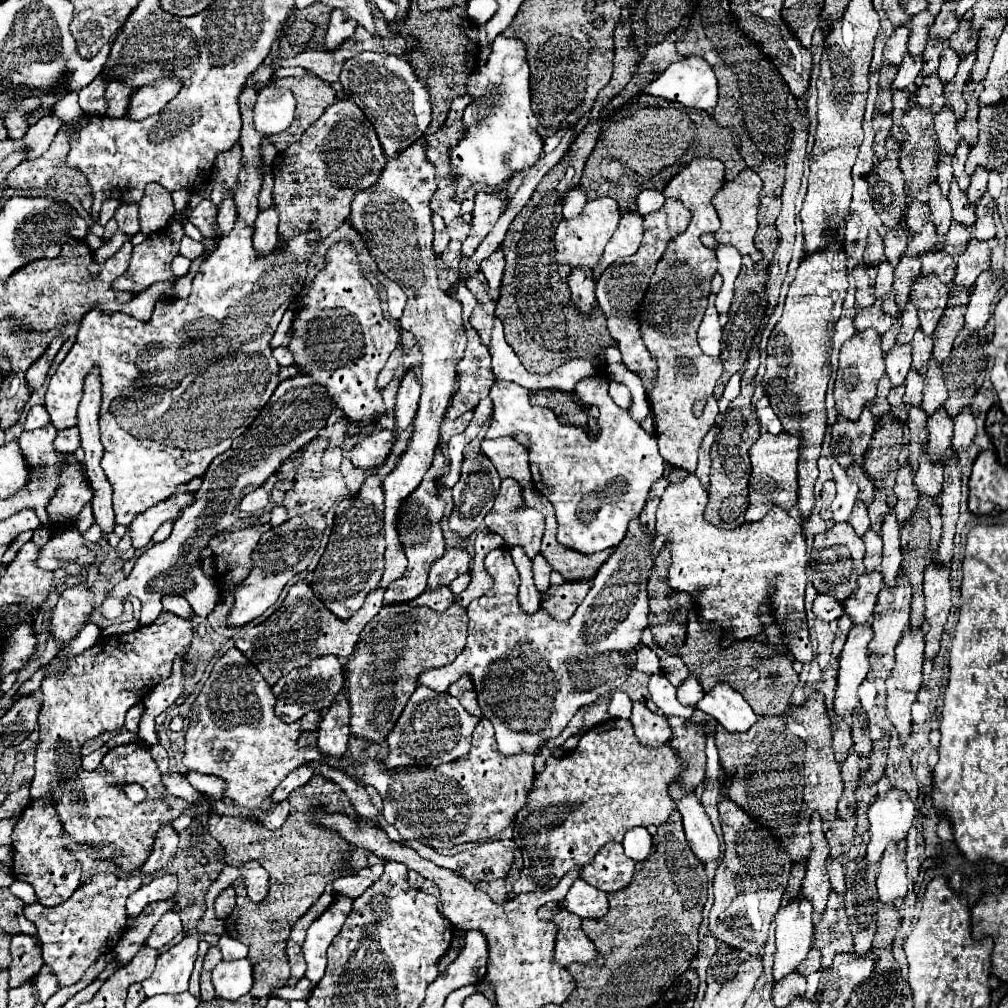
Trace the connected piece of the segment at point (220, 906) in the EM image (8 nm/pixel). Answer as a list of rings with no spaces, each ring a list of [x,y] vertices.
[[[229,886],[217,896],[215,914],[217,914],[217,918],[227,918],[233,908],[235,908],[235,890],[233,890],[233,886]]]

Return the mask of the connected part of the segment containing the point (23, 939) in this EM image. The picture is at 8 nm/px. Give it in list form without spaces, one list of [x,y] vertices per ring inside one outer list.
[[[15,934],[11,940],[11,966],[9,966],[9,986],[23,986],[25,982],[31,982],[39,970],[43,968],[41,958],[41,944],[35,936],[27,934]]]

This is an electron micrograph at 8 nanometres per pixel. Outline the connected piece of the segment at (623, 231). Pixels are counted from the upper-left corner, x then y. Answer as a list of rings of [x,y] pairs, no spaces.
[[[637,212],[625,214],[605,248],[603,262],[599,262],[599,270],[595,270],[593,276],[599,276],[611,262],[633,256],[641,246],[641,238],[643,238],[643,216]]]

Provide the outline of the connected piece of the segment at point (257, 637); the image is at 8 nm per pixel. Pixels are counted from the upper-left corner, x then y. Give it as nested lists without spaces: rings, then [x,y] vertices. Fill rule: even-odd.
[[[301,580],[289,588],[289,594],[283,600],[281,608],[275,614],[271,614],[265,622],[261,622],[257,626],[249,624],[243,632],[243,636],[237,638],[235,646],[257,666],[257,670],[263,674],[263,678],[267,678],[267,682],[275,684],[281,676],[289,674],[293,668],[305,666],[313,658],[319,658],[325,654],[349,658],[353,654],[353,648],[359,640],[361,630],[367,626],[367,622],[375,614],[379,614],[381,606],[383,606],[383,590],[375,588],[367,596],[363,608],[359,608],[353,618],[349,618],[347,622],[339,622],[323,606],[323,602],[317,600],[311,586],[305,580]]]

